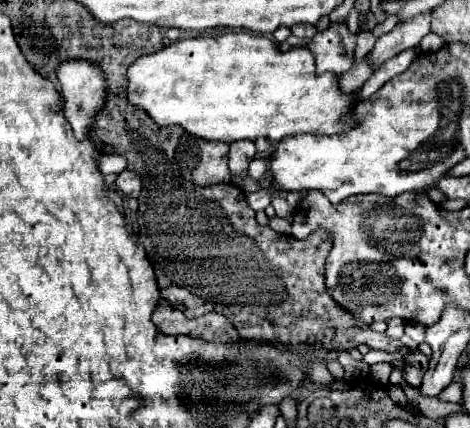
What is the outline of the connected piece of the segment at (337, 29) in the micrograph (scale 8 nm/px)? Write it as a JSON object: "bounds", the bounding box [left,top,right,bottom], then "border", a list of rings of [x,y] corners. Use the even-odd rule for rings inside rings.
{"bounds":[280,24,356,74],"border":[[[330,24],[328,30],[316,32],[314,38],[310,40],[298,40],[298,38],[288,38],[286,42],[280,44],[280,50],[290,50],[292,46],[306,46],[314,60],[316,60],[316,72],[334,72],[342,74],[352,66],[352,54],[356,46],[356,36],[348,32],[346,24]],[[320,60],[330,60],[330,62],[320,62]]]}

